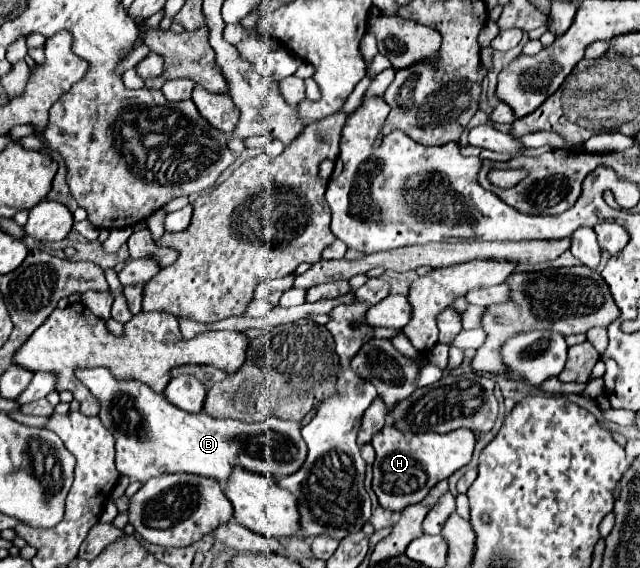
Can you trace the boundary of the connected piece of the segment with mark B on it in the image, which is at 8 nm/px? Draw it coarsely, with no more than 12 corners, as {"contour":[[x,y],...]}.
{"contour":[[107,367],[77,371],[141,483],[231,465],[279,481],[305,461],[299,421],[187,413]]}

